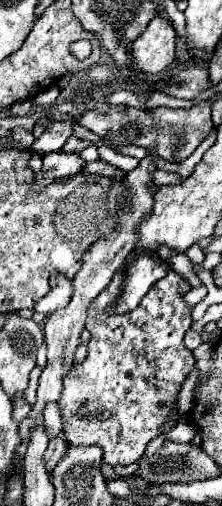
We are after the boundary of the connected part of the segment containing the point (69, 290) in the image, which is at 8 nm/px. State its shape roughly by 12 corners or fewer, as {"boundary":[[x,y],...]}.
{"boundary":[[50,273],[50,293],[34,309],[50,315],[70,303],[72,279]]}

